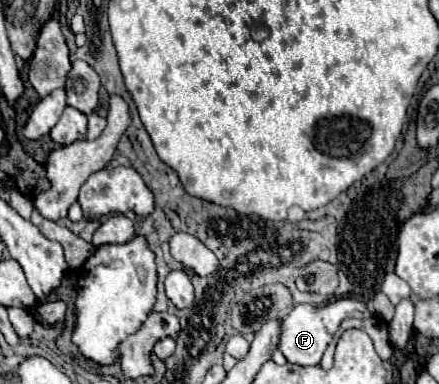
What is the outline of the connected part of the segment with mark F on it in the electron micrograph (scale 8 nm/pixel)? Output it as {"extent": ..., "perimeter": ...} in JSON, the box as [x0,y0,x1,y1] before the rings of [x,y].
{"extent":[280,298,370,366],"perimeter":[[[342,298],[336,302],[328,302],[326,306],[310,306],[310,304],[296,304],[292,306],[290,314],[282,320],[282,336],[280,336],[280,352],[288,358],[292,364],[300,366],[316,366],[320,364],[322,354],[326,352],[328,344],[334,340],[334,334],[338,332],[340,324],[348,318],[370,318],[370,310],[364,302],[354,298]]]}

